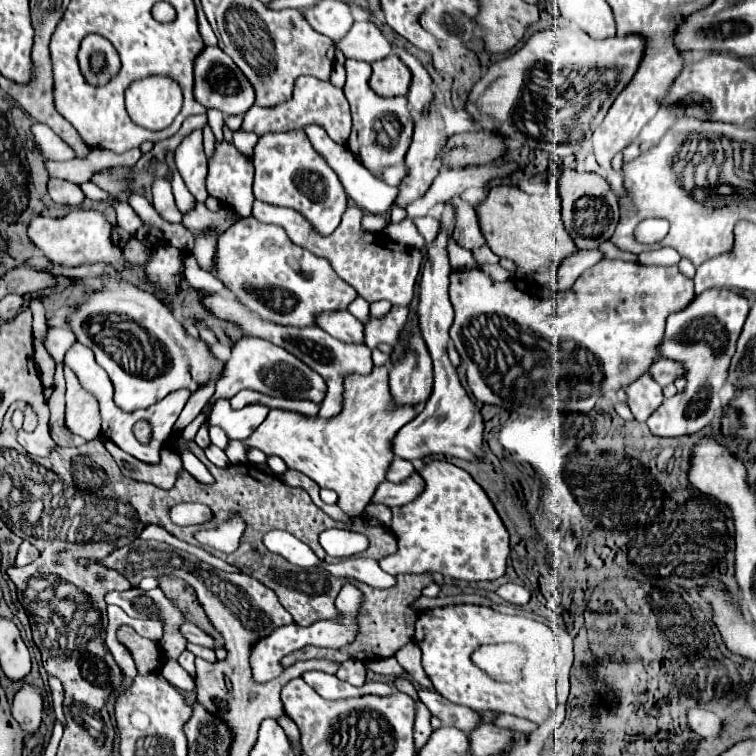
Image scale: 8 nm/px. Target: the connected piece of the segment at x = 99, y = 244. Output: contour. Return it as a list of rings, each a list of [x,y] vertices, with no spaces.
[[[77,209],[61,219],[51,219],[49,215],[37,215],[31,219],[29,225],[29,237],[31,241],[49,257],[55,265],[61,267],[79,267],[79,265],[93,265],[93,263],[105,263],[107,267],[113,267],[115,273],[121,273],[127,269],[123,249],[117,247],[111,241],[111,229],[115,225],[99,211],[85,211]]]

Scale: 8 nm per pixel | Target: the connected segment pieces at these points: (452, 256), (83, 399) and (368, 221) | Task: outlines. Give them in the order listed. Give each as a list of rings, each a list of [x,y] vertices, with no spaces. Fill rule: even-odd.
[[[449,237],[447,251],[449,251],[449,261],[451,261],[451,267],[453,267],[455,271],[457,271],[457,269],[471,269],[471,267],[475,267],[475,261],[473,261],[471,251],[461,249],[461,245],[459,245],[453,237]]]
[[[65,367],[67,379],[67,415],[65,423],[71,433],[81,435],[83,439],[95,439],[101,433],[101,417],[99,417],[99,403],[95,397],[85,391],[75,377],[75,373]]]
[[[365,213],[363,217],[363,227],[367,231],[381,231],[389,225],[389,219],[385,219],[383,215],[373,215],[373,213]]]

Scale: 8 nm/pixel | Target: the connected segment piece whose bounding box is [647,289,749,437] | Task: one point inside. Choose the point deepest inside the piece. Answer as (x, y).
(702, 337)

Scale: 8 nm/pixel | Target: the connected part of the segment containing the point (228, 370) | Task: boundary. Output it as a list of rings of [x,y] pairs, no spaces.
[[[243,337],[233,345],[233,353],[225,365],[225,373],[216,382],[215,393],[204,408],[212,408],[219,398],[231,399],[241,389],[255,389],[271,397],[305,399],[305,401],[313,401],[321,405],[327,385],[319,373],[315,373],[311,367],[307,367],[303,361],[299,361],[285,349],[273,345],[271,341],[259,339],[259,337]]]

